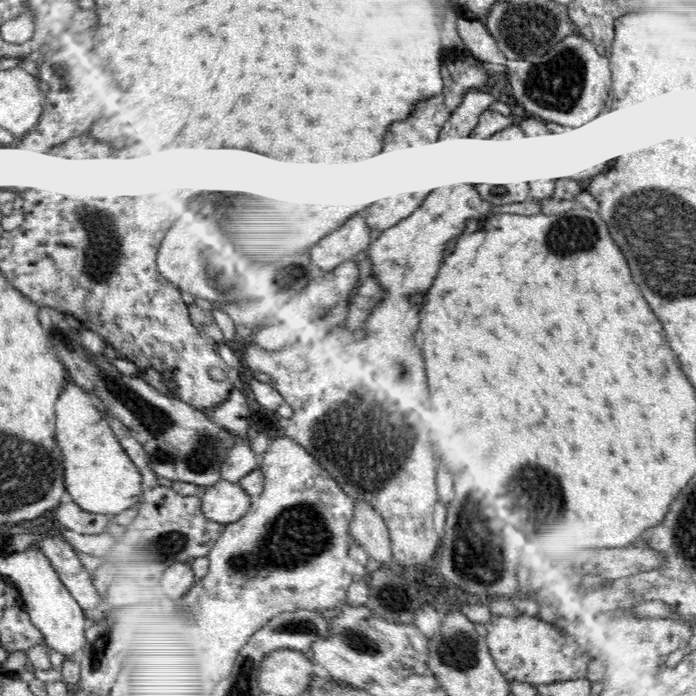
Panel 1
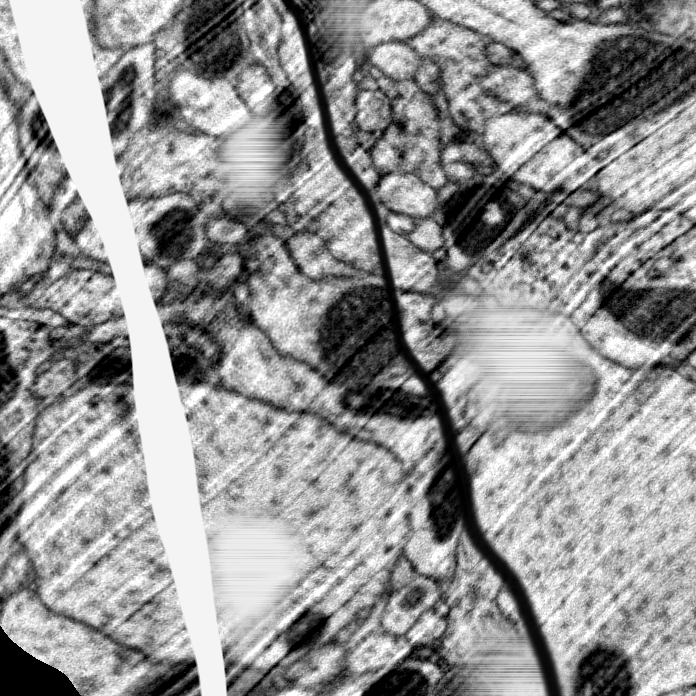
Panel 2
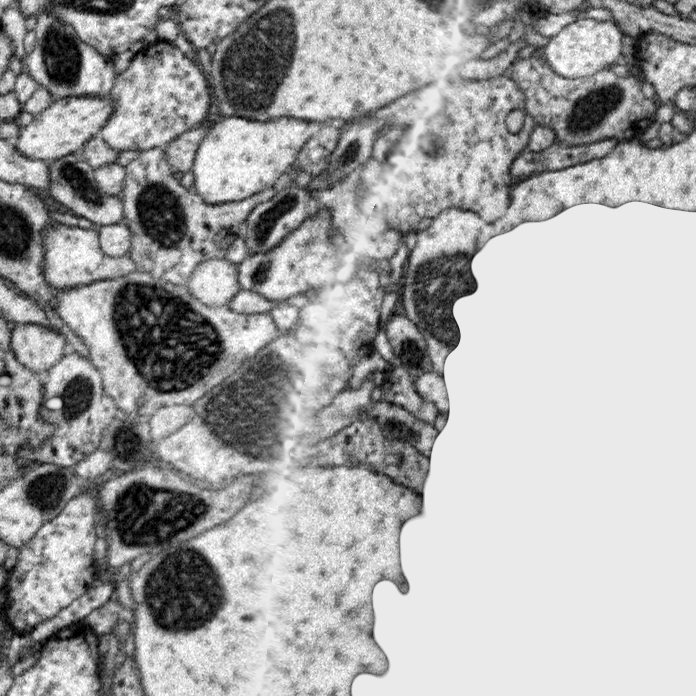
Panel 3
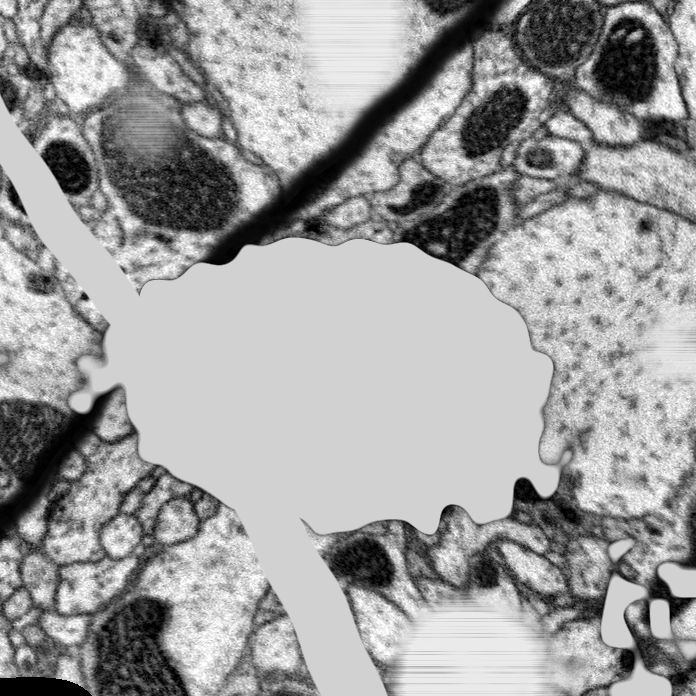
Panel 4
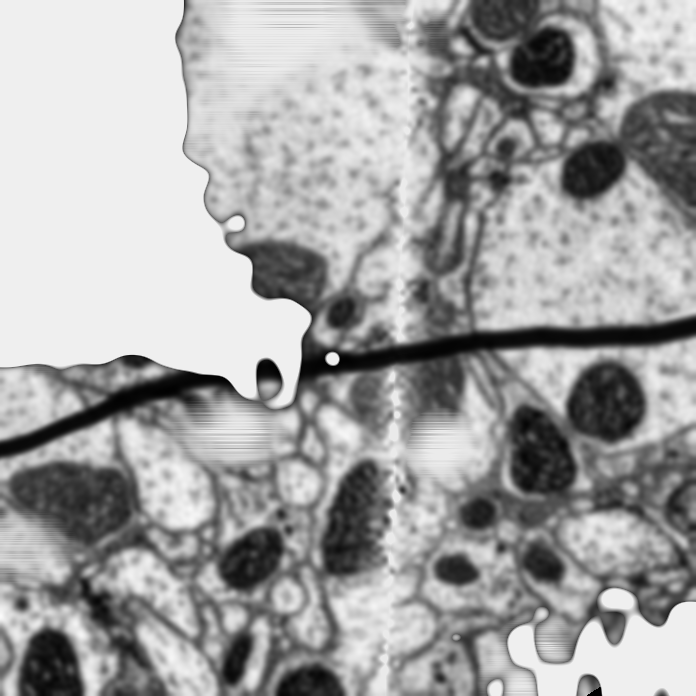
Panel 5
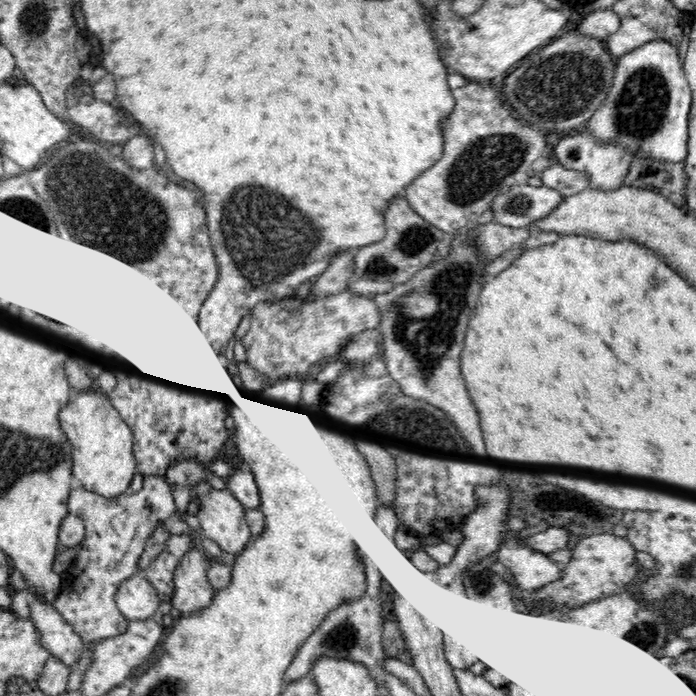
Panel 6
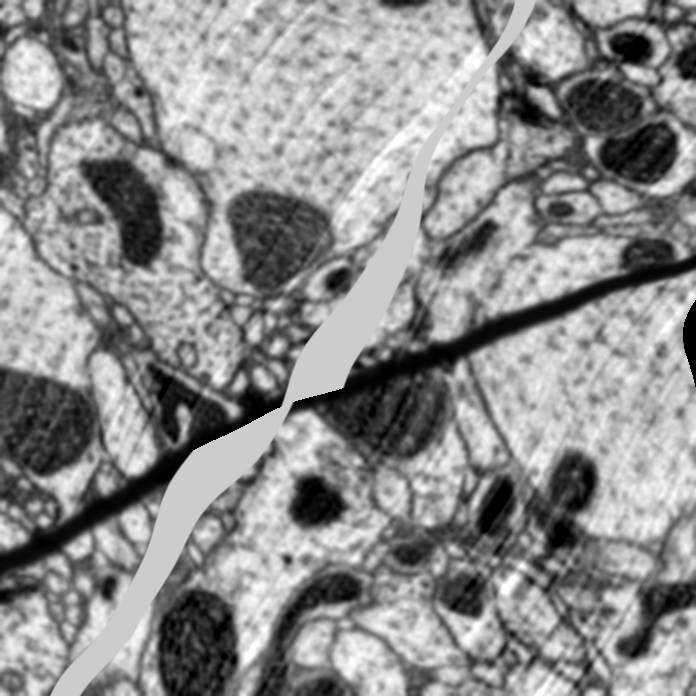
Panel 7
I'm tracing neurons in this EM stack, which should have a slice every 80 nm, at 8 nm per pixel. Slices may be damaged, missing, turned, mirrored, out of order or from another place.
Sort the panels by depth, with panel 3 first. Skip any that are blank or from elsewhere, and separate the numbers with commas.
3, 5, 1, 7, 2, 4, 6

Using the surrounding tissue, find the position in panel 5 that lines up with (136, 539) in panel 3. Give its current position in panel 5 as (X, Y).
(577, 476)

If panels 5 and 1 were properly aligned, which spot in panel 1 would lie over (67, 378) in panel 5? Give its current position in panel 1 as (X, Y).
(28, 281)

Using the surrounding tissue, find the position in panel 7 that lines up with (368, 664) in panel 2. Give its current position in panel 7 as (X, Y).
(628, 191)

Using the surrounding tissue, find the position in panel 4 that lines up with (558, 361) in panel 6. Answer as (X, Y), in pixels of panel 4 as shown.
(566, 310)

